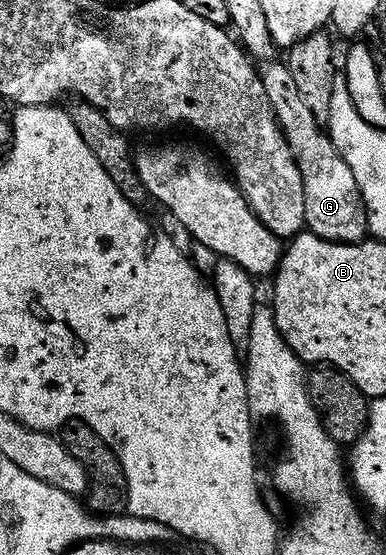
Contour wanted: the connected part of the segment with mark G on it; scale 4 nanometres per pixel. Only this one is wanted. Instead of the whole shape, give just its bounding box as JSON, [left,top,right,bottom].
[258,60,367,243]

